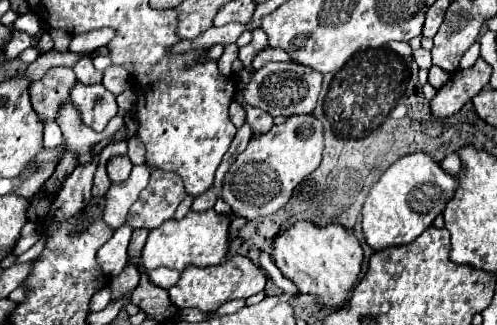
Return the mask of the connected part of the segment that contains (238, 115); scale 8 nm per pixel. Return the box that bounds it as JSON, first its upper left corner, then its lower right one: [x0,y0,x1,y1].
[229,102,245,128]

